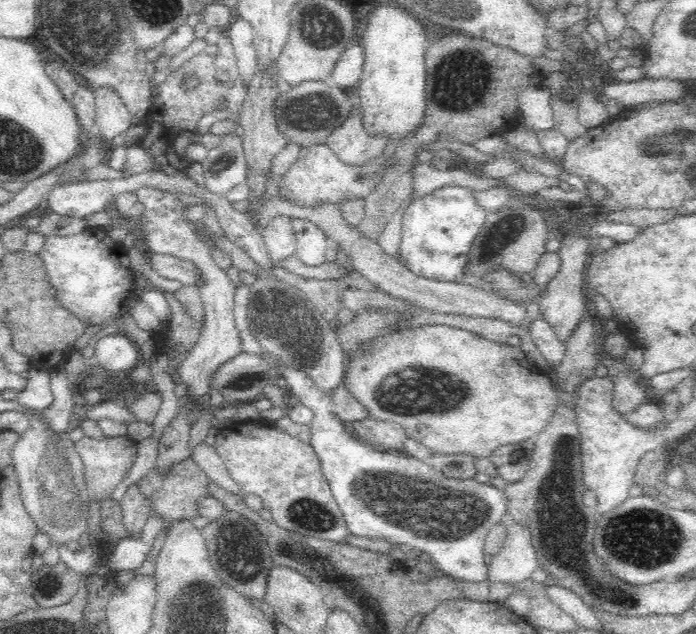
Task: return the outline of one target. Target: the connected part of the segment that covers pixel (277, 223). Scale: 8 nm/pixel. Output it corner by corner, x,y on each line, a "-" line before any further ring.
274,216
266,228
260,230
262,242
268,250
268,256
274,264
288,260
296,252
296,232
292,228
292,218

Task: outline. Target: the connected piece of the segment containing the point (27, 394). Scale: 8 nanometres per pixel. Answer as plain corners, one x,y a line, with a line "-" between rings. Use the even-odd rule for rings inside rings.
28,370
28,384
24,388
22,394
18,394
18,402
24,408
30,410
50,410
54,406
54,392
52,392
52,384
50,384
50,374
42,372
42,370

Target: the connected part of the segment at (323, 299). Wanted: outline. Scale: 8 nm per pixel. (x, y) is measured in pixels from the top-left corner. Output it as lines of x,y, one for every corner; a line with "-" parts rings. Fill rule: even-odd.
280,266
274,268
274,276
278,282
284,282
300,292
304,292
308,296
310,302
314,302
314,306
320,310
320,314
330,322
330,324
338,324
338,312
342,310
342,306
338,304
338,294
342,290
348,288
364,288
364,290
376,290
376,286
372,286
370,282
366,282
366,278
362,278
358,272
352,270
352,276
344,276
342,280
304,280
298,276
292,276
288,272
284,272

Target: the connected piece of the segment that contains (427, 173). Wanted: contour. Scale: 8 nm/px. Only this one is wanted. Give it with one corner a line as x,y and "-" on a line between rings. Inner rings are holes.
428,162
418,164
412,172
414,172
414,200
424,198
426,194
440,190
440,188
448,188
448,186
460,186
472,192
500,186
498,178
480,176
478,172
468,172
460,168
450,168
446,172
440,172
440,170
430,168

